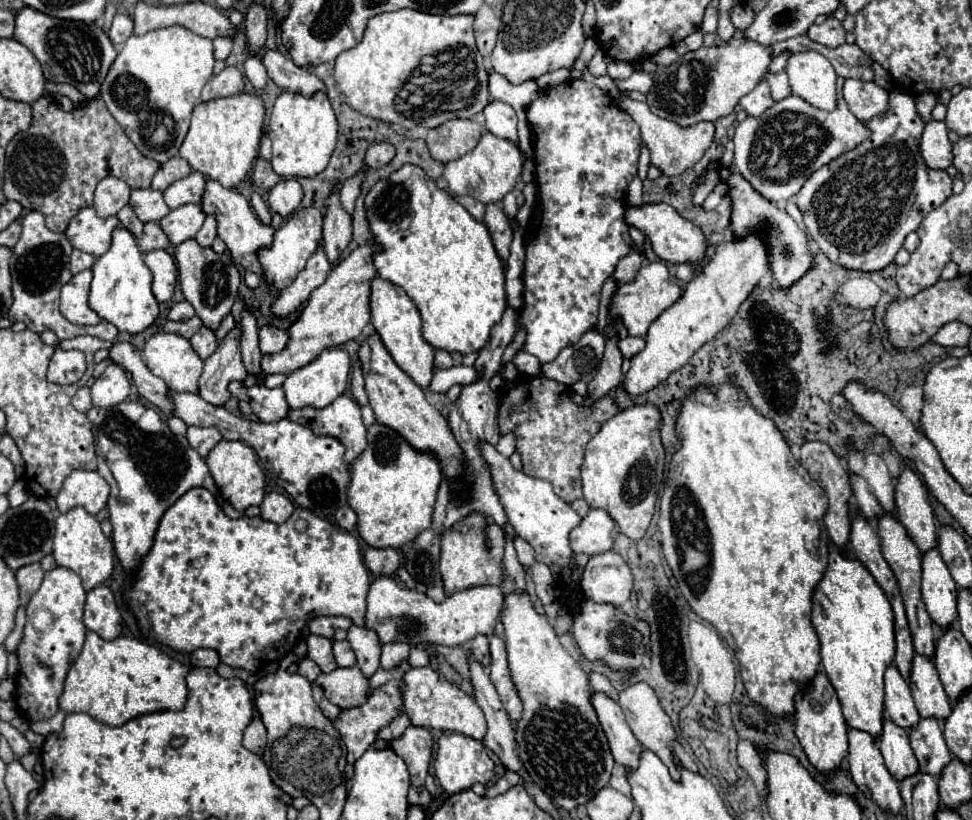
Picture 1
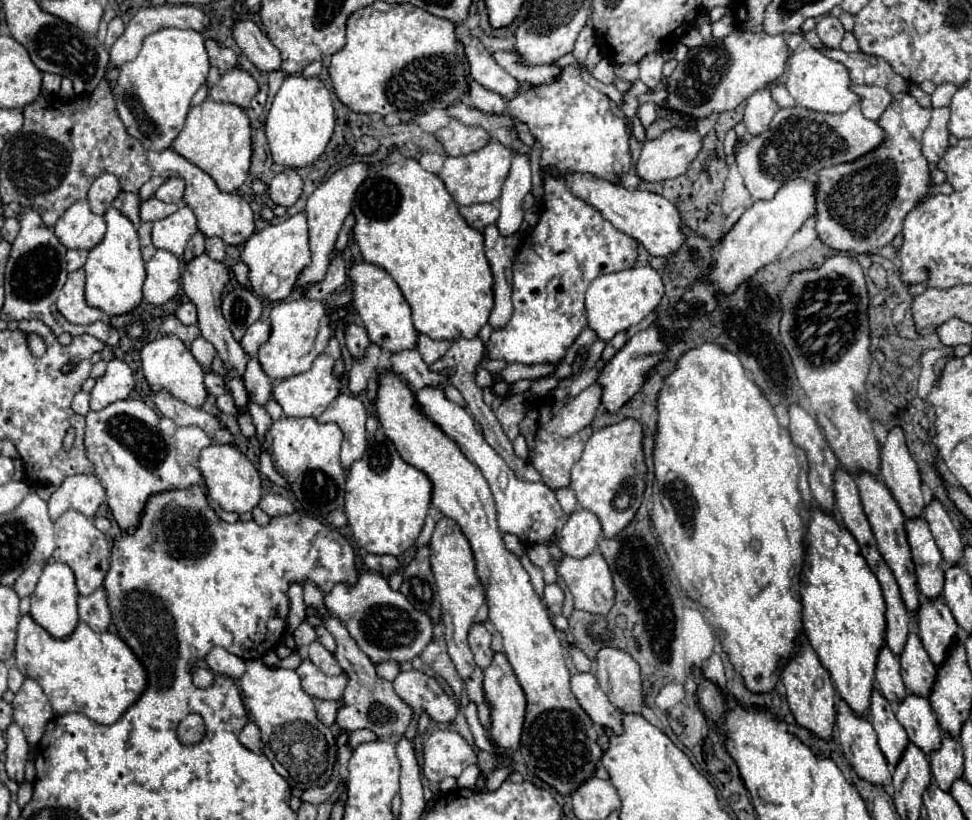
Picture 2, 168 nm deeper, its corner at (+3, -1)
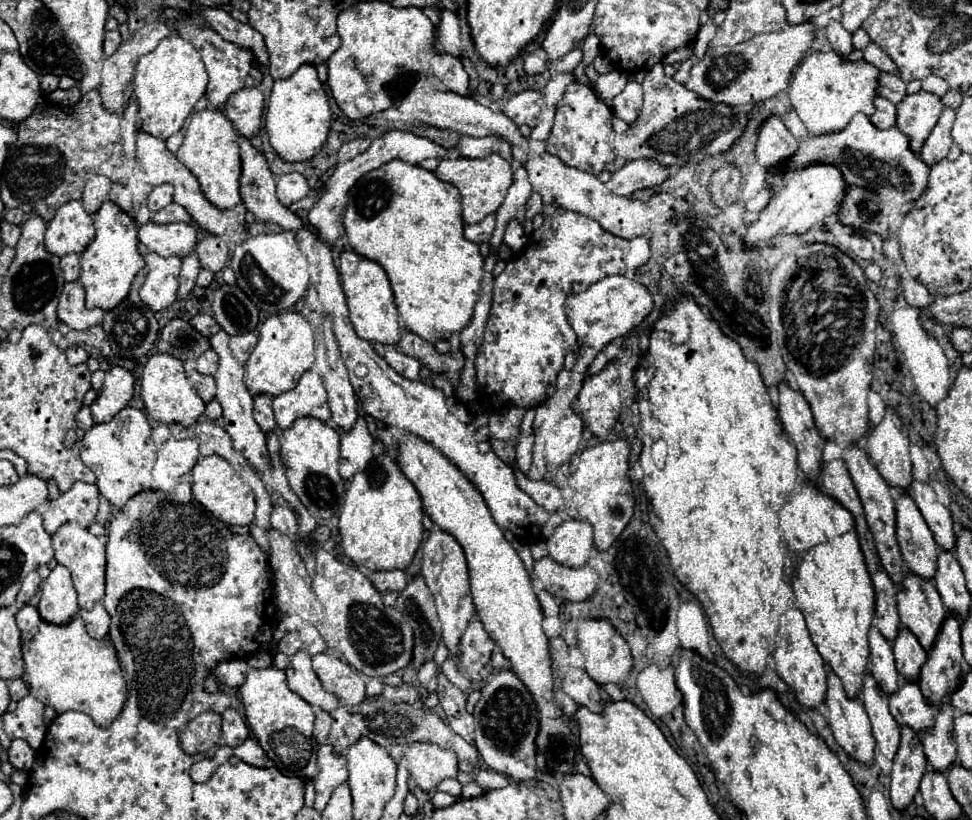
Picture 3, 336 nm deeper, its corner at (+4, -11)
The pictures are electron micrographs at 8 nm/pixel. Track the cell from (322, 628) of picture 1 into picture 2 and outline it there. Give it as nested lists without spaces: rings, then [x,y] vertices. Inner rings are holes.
[[[303,622],[297,630],[295,630],[295,642],[299,646],[309,646],[311,642],[317,640],[317,634],[315,634],[315,628],[309,624],[309,622]]]

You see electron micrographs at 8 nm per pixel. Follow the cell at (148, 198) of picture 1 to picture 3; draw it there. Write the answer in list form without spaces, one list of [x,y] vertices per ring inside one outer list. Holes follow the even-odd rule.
[[[174,202],[168,204],[166,208],[158,210],[158,212],[154,214],[152,220],[158,222],[158,224],[170,224],[170,222],[192,222],[190,214],[188,214],[182,206],[178,206],[178,204],[174,204]]]

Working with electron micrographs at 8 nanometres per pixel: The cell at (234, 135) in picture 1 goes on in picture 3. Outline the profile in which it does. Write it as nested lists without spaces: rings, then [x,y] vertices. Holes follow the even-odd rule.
[[[206,108],[202,112],[194,112],[192,120],[186,126],[186,136],[182,146],[176,152],[176,158],[198,178],[202,192],[206,198],[218,208],[234,208],[242,202],[240,196],[240,174],[242,174],[242,158],[236,140],[236,130],[232,122],[224,116],[222,110]]]

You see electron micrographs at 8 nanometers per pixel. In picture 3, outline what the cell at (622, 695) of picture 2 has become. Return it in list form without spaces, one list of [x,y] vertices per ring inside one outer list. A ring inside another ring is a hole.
[[[584,620],[578,626],[578,646],[568,653],[568,664],[586,670],[596,684],[620,684],[622,676],[634,668],[628,642],[616,634],[610,620]]]

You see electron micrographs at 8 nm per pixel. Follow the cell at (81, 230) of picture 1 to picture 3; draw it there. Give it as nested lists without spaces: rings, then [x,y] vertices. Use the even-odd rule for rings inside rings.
[[[70,200],[64,206],[58,208],[56,216],[48,222],[48,230],[46,230],[46,250],[56,254],[56,256],[66,256],[72,252],[82,254],[86,250],[86,246],[92,242],[94,234],[94,218],[84,210],[80,200]]]

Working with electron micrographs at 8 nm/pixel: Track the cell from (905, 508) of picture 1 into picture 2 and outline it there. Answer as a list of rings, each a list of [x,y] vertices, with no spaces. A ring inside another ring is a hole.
[[[899,428],[889,432],[881,450],[881,480],[885,480],[885,486],[893,492],[893,498],[909,520],[923,514],[925,502],[921,494],[921,476]]]

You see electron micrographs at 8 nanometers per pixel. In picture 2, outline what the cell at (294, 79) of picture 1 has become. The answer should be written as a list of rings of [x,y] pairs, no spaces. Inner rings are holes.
[[[237,22],[233,26],[233,36],[241,48],[241,52],[261,70],[261,72],[275,72],[281,70],[281,54],[269,42],[265,34],[251,22]]]

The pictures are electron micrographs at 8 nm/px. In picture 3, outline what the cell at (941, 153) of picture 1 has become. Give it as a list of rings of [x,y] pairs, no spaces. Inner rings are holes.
[[[944,108],[940,118],[938,118],[938,124],[934,126],[932,134],[928,136],[924,148],[920,150],[920,158],[928,166],[934,166],[936,162],[940,162],[940,160],[944,160],[948,156],[948,150],[952,146],[950,128],[954,124],[954,116],[956,116],[956,112],[952,108]]]

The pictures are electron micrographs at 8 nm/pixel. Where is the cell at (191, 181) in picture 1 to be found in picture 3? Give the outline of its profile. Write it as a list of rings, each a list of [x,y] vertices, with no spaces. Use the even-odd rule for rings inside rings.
[[[160,184],[160,186],[156,186],[152,190],[150,198],[148,198],[148,208],[152,212],[156,212],[156,210],[168,206],[172,202],[172,194],[174,194],[174,186],[172,184]]]

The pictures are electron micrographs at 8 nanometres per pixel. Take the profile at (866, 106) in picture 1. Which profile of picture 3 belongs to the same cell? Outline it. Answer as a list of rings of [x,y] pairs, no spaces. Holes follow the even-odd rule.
[[[880,96],[874,98],[874,106],[876,106],[876,112],[870,116],[872,124],[876,128],[892,128],[896,122],[896,106]]]

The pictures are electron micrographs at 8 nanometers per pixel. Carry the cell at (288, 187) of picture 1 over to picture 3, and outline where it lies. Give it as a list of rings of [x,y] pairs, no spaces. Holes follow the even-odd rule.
[[[282,174],[276,176],[276,196],[284,206],[290,206],[304,198],[310,192],[310,186],[302,174]]]

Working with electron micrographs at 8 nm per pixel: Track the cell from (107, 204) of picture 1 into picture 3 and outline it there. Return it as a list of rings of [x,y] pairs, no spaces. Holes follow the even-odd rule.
[[[94,176],[84,186],[84,208],[88,214],[96,214],[100,206],[108,200],[108,192],[112,188],[112,182],[106,176]]]

